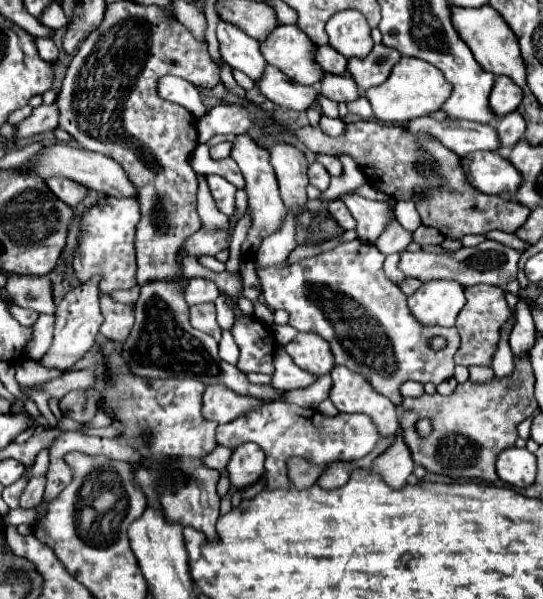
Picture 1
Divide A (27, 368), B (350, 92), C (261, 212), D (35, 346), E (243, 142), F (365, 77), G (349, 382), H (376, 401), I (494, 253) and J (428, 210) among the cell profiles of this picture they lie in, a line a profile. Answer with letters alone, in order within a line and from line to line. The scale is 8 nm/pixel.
A
B
C E
D
F
G H
I
J

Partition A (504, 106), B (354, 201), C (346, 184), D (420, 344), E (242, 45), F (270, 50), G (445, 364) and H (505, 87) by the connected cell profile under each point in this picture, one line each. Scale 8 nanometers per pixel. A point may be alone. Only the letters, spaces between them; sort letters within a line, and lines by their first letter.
A H
B
C
D G
E
F

